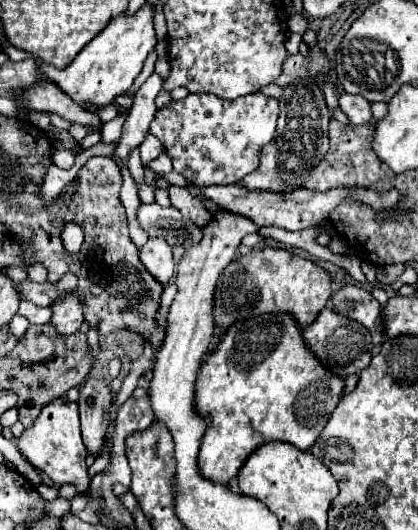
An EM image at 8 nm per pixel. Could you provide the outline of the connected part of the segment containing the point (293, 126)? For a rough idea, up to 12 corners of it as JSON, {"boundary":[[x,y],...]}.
{"boundary":[[294,79],[248,189],[292,191],[328,153],[330,111]]}

